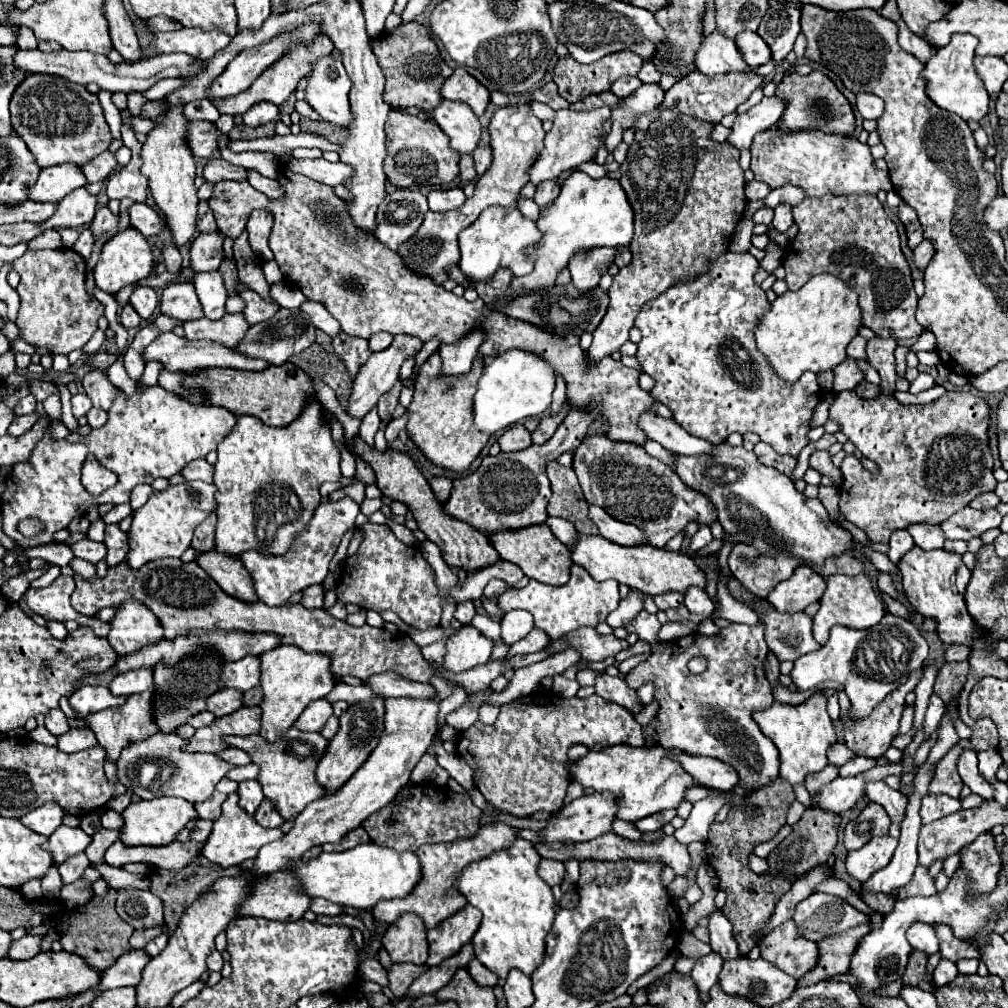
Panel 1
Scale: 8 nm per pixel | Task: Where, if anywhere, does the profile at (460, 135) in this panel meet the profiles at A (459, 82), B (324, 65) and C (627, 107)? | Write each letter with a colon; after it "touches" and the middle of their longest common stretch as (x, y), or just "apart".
A: touches (466, 104)
B: apart
C: apart

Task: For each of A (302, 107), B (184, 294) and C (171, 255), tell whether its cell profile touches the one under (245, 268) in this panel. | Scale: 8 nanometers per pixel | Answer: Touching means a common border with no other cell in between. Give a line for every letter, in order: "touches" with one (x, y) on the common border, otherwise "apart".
A: apart
B: apart
C: apart

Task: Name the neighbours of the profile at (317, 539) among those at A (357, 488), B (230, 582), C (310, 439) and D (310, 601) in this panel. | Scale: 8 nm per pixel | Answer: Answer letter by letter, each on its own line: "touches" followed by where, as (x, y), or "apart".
A: touches (344, 497)
B: touches (251, 577)
C: touches (292, 543)
D: touches (312, 585)

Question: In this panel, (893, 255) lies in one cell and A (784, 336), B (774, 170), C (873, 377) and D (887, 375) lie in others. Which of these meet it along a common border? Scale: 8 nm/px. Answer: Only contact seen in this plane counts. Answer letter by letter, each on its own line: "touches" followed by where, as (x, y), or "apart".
A: touches (843, 281)
B: touches (841, 196)
C: apart
D: touches (886, 337)

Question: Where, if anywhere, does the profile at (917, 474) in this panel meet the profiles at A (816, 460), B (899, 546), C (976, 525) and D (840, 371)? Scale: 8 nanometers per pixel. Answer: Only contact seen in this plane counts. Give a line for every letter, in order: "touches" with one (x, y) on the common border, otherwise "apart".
A: touches (842, 477)
B: touches (893, 532)
C: touches (953, 514)
D: touches (845, 390)

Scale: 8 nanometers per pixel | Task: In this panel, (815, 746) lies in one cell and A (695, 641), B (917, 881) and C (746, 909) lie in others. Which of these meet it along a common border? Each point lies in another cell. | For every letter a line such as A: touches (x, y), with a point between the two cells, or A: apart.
A: touches (766, 735)
B: apart
C: touches (786, 779)

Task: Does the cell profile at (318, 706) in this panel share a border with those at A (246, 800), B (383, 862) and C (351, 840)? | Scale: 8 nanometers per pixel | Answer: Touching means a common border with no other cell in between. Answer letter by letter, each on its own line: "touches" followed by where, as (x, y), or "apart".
A: apart
B: apart
C: apart

